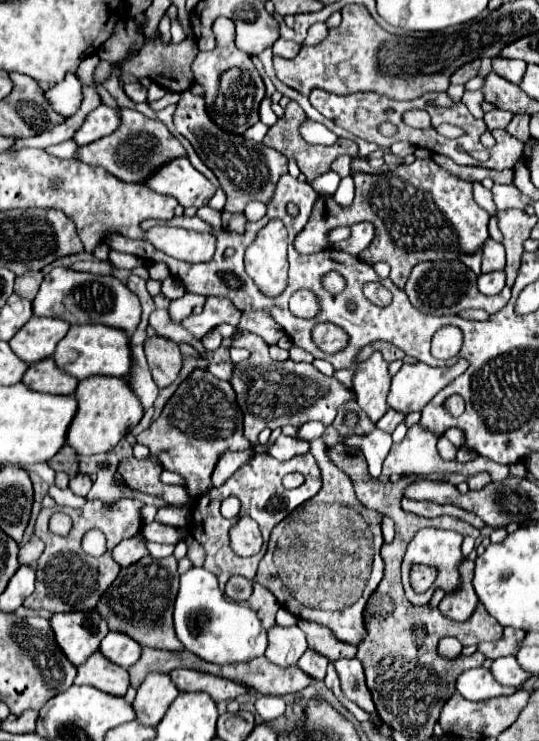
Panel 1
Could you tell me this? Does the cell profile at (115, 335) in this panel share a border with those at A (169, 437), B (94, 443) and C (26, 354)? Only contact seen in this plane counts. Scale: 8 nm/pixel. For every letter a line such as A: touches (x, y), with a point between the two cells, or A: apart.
A: apart
B: touches (103, 375)
C: touches (61, 340)

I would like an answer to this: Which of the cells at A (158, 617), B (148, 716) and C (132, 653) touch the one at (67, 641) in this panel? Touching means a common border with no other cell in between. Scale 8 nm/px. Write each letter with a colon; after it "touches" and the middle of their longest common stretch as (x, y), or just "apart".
A: touches (103, 618)
B: apart
C: touches (102, 639)

